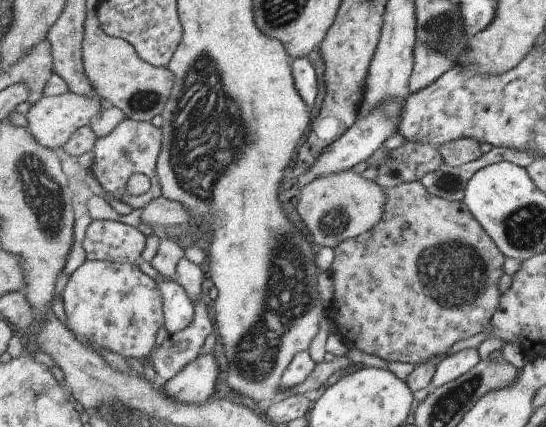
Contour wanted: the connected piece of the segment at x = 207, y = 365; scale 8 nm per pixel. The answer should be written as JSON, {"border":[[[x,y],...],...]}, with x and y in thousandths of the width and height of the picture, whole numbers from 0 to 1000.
{"border":[[[388,827],[366,836],[364,843],[344,855],[324,883],[300,897],[300,918],[311,932],[337,946],[377,946],[386,934],[386,925],[397,916],[394,902],[401,897],[401,883],[405,883],[405,864]]]}

